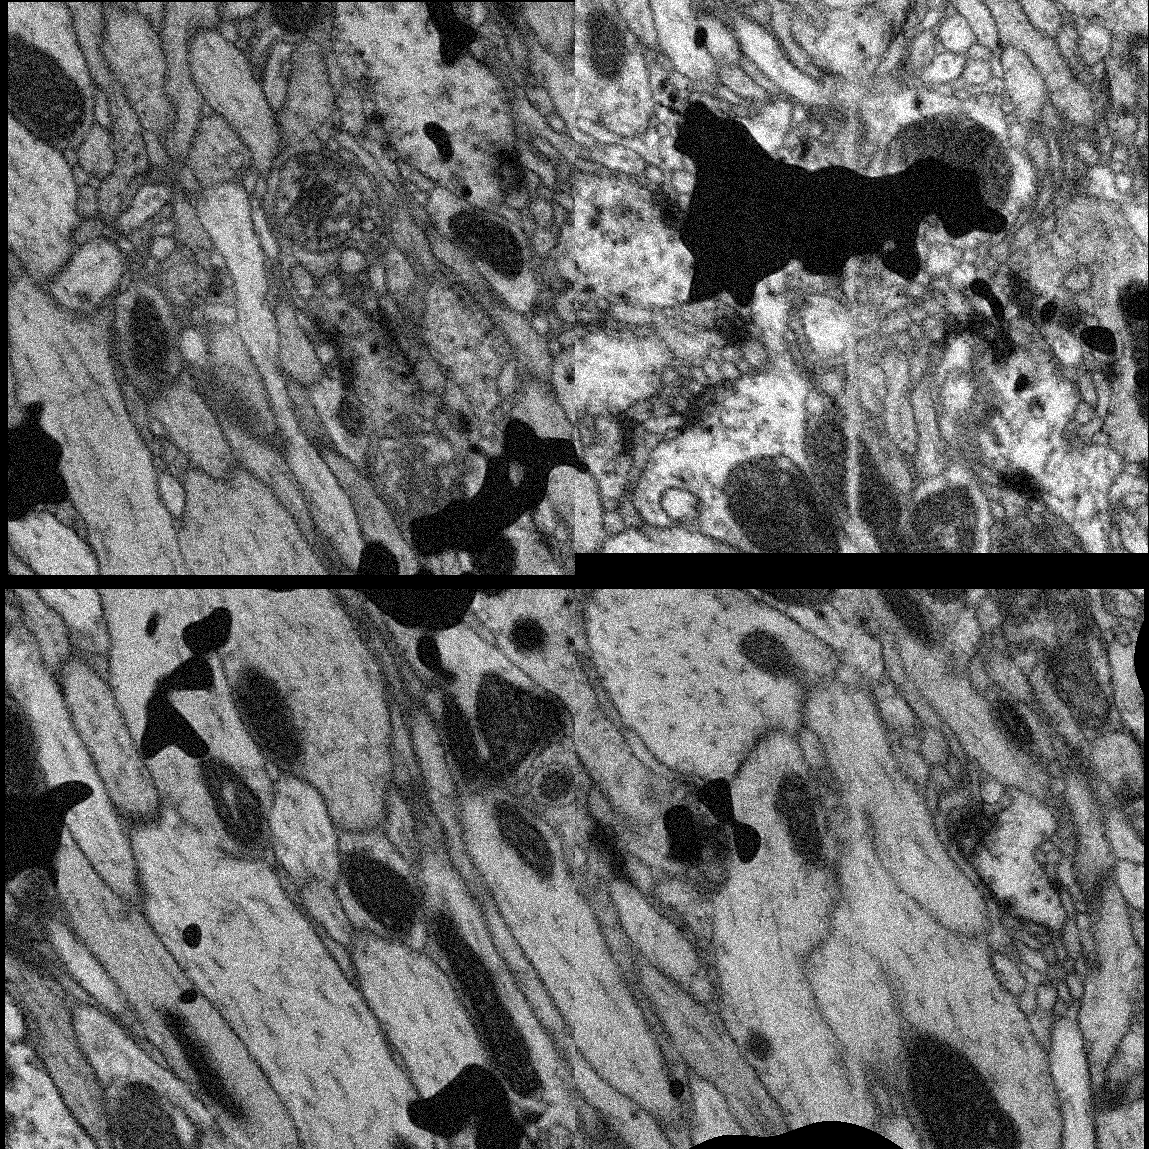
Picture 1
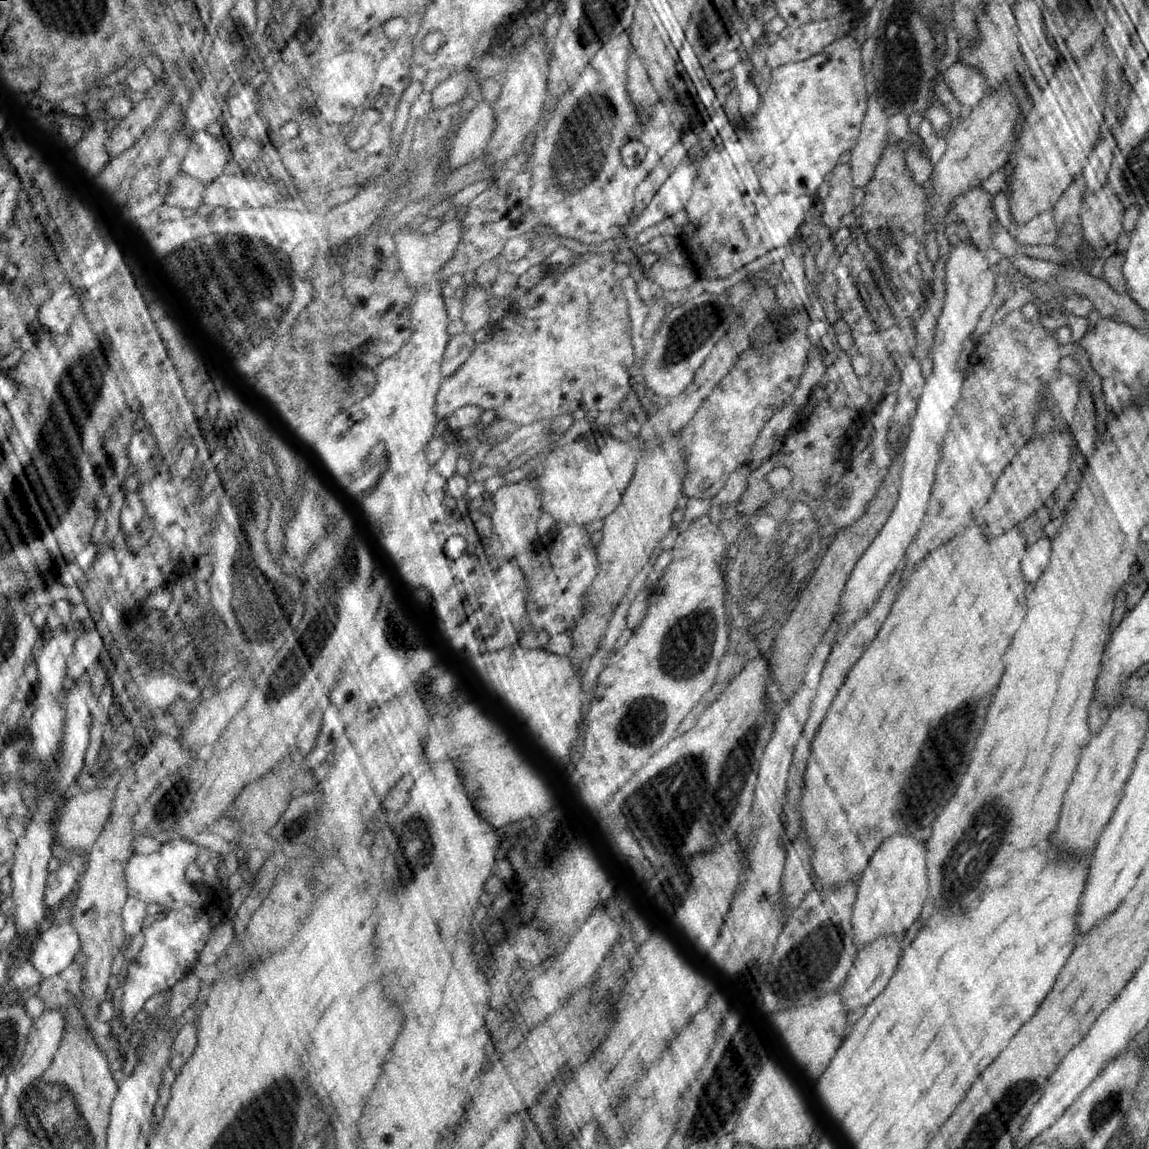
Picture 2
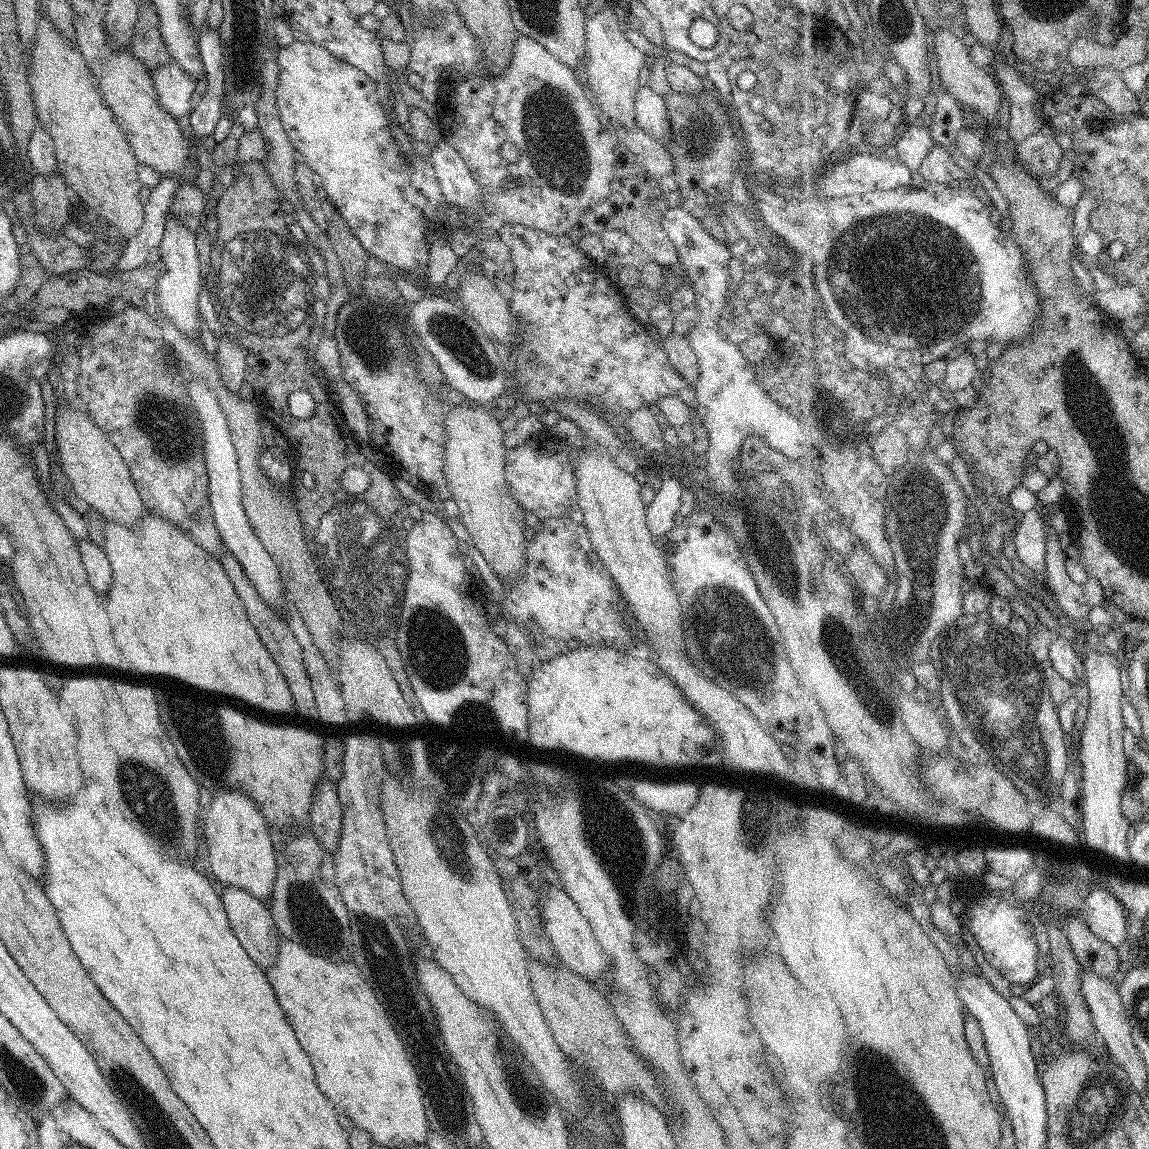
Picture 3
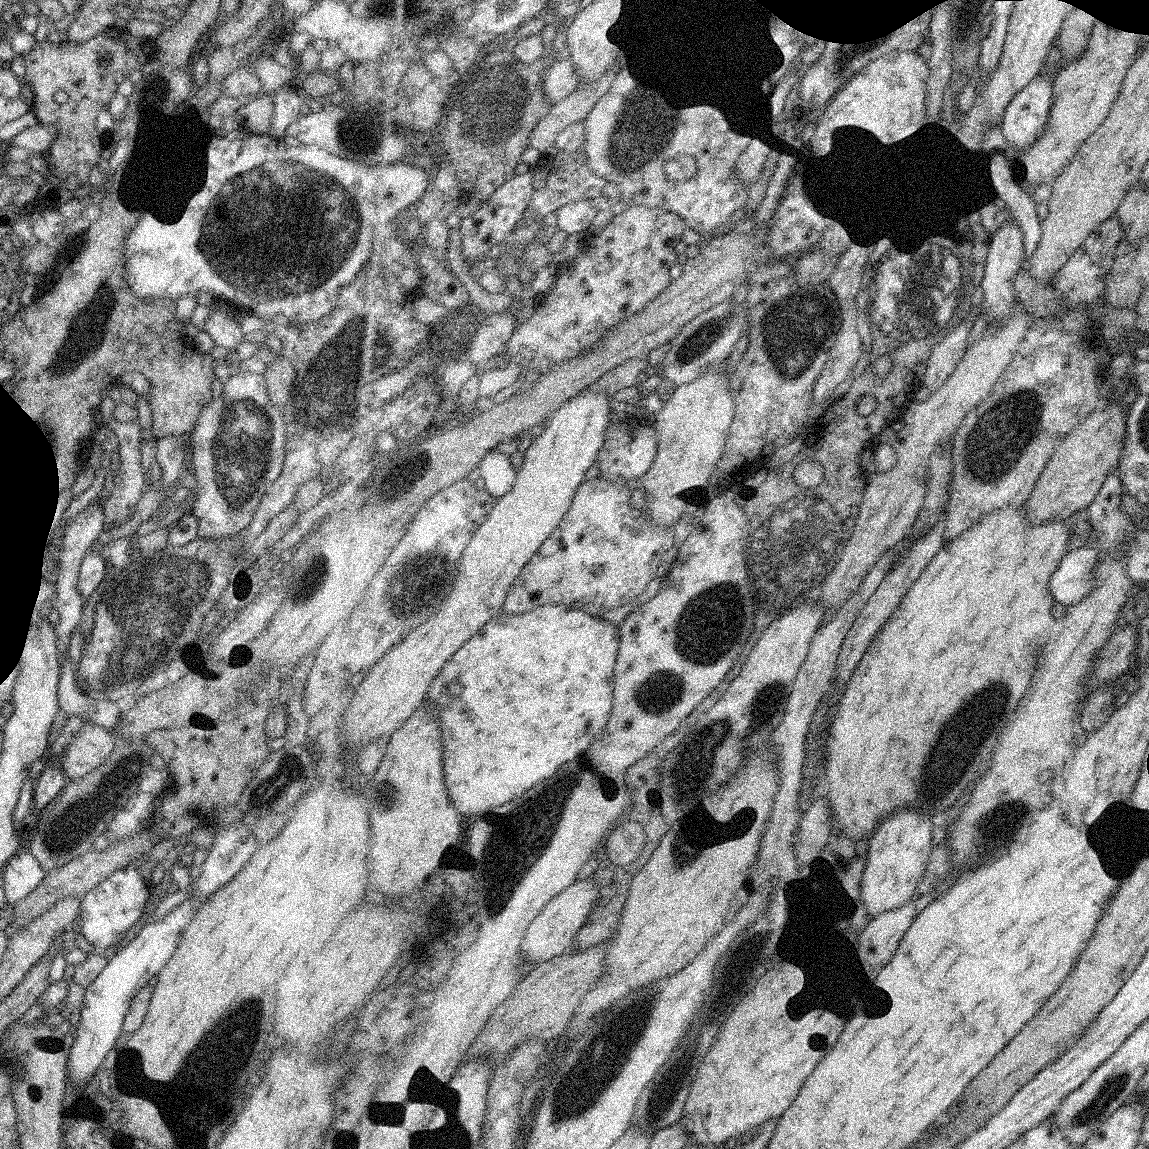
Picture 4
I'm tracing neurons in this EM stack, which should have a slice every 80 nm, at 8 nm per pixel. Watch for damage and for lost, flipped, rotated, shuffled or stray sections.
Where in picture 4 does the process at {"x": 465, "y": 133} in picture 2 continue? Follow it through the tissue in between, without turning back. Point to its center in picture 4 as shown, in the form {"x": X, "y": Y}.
{"x": 562, "y": 79}

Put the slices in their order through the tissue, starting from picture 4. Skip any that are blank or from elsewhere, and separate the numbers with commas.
4, 3, 2, 1

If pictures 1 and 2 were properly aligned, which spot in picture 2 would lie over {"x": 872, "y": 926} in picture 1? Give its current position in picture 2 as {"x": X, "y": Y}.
{"x": 328, "y": 989}

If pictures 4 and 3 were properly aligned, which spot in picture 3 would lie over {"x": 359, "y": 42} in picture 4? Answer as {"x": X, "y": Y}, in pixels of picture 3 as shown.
{"x": 844, "y": 83}

